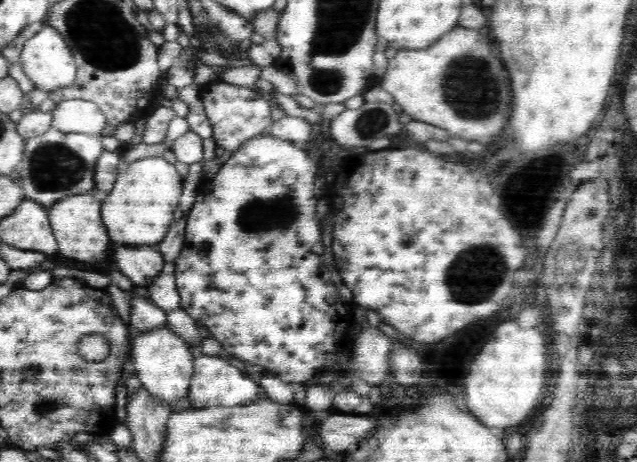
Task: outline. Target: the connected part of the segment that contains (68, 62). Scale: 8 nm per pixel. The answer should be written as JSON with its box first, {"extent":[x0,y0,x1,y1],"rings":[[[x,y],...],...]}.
{"extent":[20,26,77,93],"rings":[[[44,26],[33,37],[25,41],[20,53],[20,60],[24,73],[28,76],[35,88],[51,93],[53,90],[69,87],[77,79],[77,66],[67,42],[53,26]]]}

